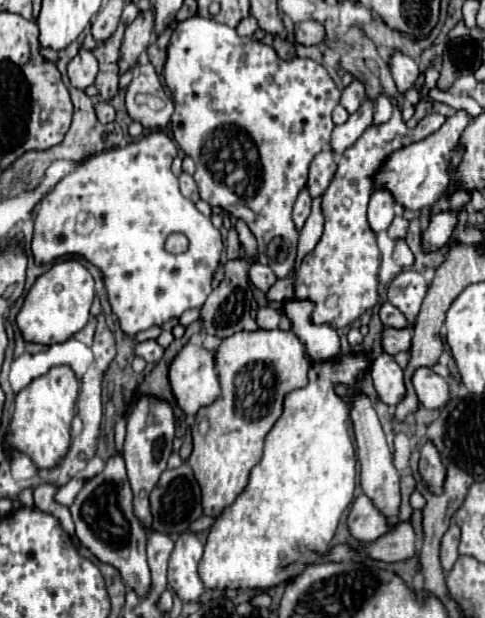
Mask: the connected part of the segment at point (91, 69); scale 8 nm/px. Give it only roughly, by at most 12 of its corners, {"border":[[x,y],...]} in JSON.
{"border":[[80,49],[68,63],[70,85],[86,89],[98,75],[92,51]]}

